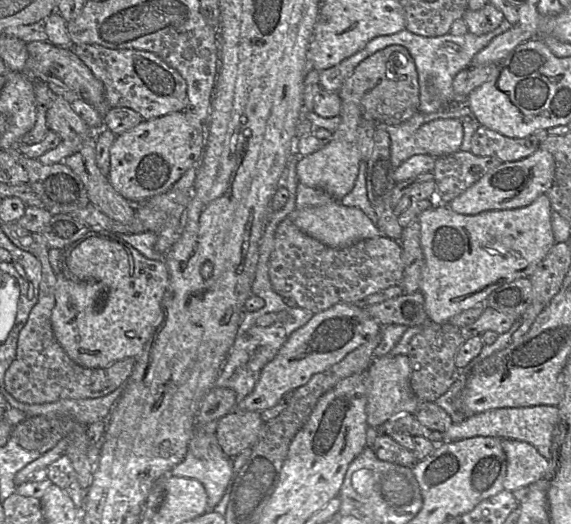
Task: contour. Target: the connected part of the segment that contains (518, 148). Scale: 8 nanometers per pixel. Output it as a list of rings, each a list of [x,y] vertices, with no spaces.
[[[480,126],[473,134],[470,152],[477,156],[495,157],[502,162],[518,161],[532,155],[540,146],[533,135],[510,138]]]

